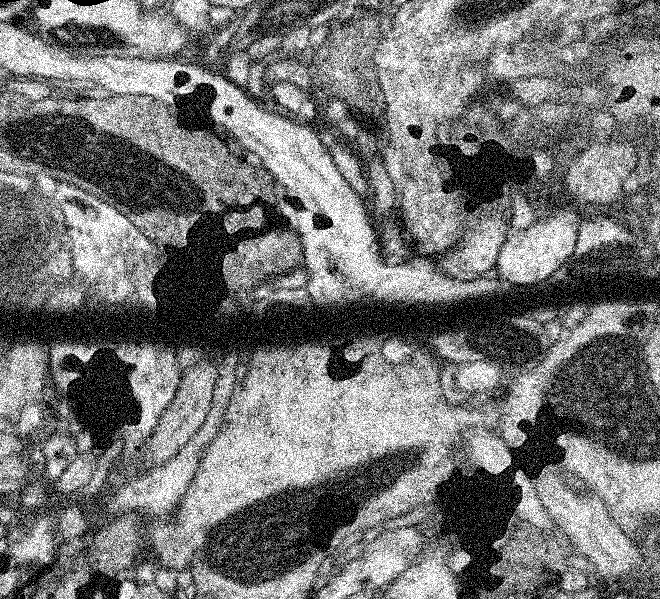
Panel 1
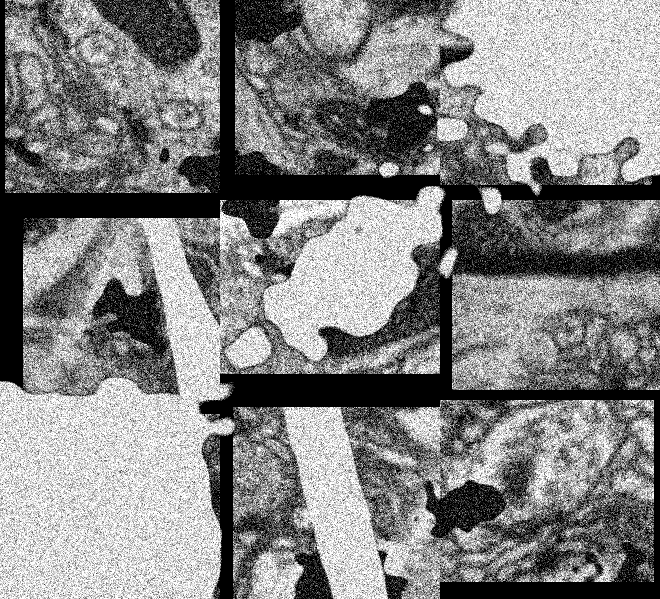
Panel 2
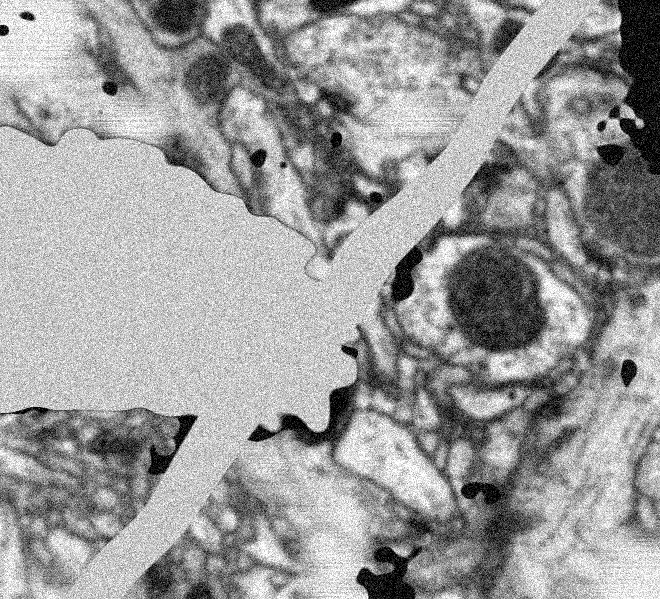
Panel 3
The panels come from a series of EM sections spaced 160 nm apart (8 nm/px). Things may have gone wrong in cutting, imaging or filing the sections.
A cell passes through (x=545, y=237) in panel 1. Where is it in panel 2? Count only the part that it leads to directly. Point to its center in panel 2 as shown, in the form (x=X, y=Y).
(x=336, y=23)

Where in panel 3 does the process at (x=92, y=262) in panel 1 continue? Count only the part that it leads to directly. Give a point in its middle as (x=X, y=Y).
(x=502, y=314)

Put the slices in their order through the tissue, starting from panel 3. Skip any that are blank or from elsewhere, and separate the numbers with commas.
3, 2, 1

